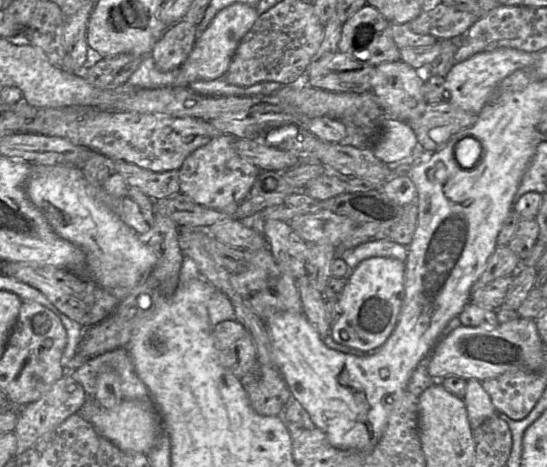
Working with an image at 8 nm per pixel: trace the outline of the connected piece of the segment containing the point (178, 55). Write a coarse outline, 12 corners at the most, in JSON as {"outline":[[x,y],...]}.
{"outline":[[196,25],[165,30],[151,51],[161,72],[178,70],[190,54]]}

